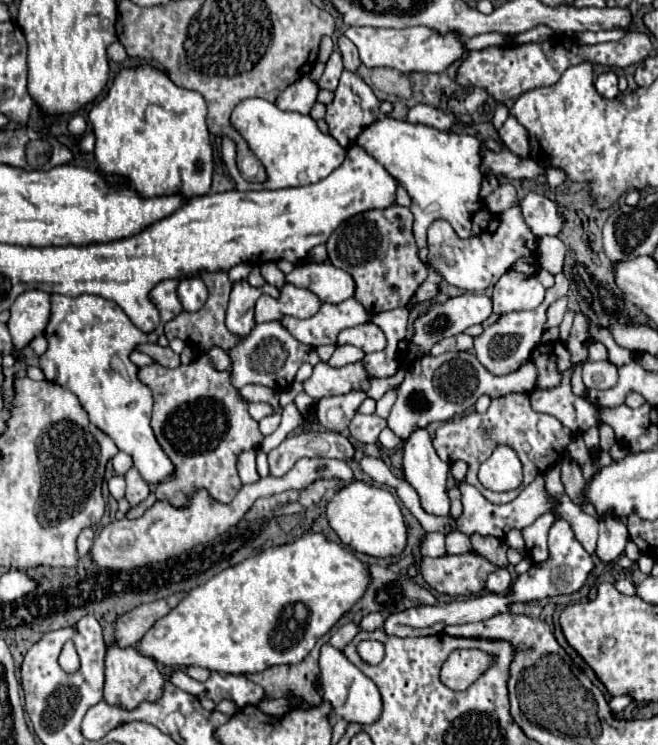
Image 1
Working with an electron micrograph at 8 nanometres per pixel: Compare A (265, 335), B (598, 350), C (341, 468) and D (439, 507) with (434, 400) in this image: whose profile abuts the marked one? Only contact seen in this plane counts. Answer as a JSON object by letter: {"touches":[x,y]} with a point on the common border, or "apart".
{"A":"apart","B":"apart","C":"apart","D":{"touches":[414,429]}}

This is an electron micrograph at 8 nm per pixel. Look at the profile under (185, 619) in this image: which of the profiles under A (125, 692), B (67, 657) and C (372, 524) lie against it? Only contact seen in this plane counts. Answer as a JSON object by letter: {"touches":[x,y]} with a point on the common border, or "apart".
{"A":{"touches":[145,654]},"B":"apart","C":{"touches":[346,547]}}

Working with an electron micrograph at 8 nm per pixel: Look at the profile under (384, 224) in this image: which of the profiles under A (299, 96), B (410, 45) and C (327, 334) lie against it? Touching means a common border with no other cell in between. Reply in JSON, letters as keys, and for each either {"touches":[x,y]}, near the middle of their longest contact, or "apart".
{"A":"apart","B":"apart","C":{"touches":[362,306]}}

